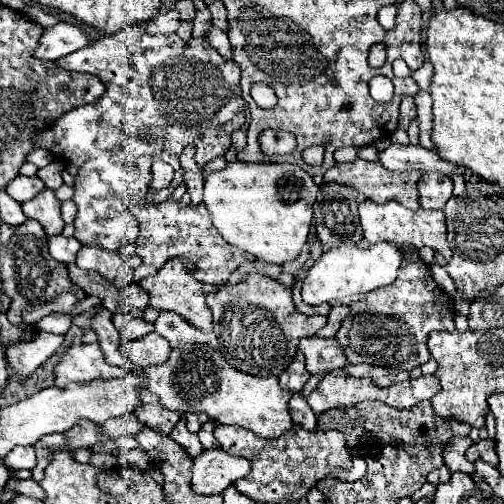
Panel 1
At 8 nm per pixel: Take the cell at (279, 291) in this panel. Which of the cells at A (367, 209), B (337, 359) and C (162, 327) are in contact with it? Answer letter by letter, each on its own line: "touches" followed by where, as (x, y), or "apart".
A: apart
B: touches (302, 338)
C: touches (216, 339)

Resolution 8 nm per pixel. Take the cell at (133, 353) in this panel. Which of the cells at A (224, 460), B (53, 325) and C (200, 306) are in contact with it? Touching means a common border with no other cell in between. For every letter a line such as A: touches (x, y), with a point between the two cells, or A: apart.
A: apart
B: apart
C: apart

